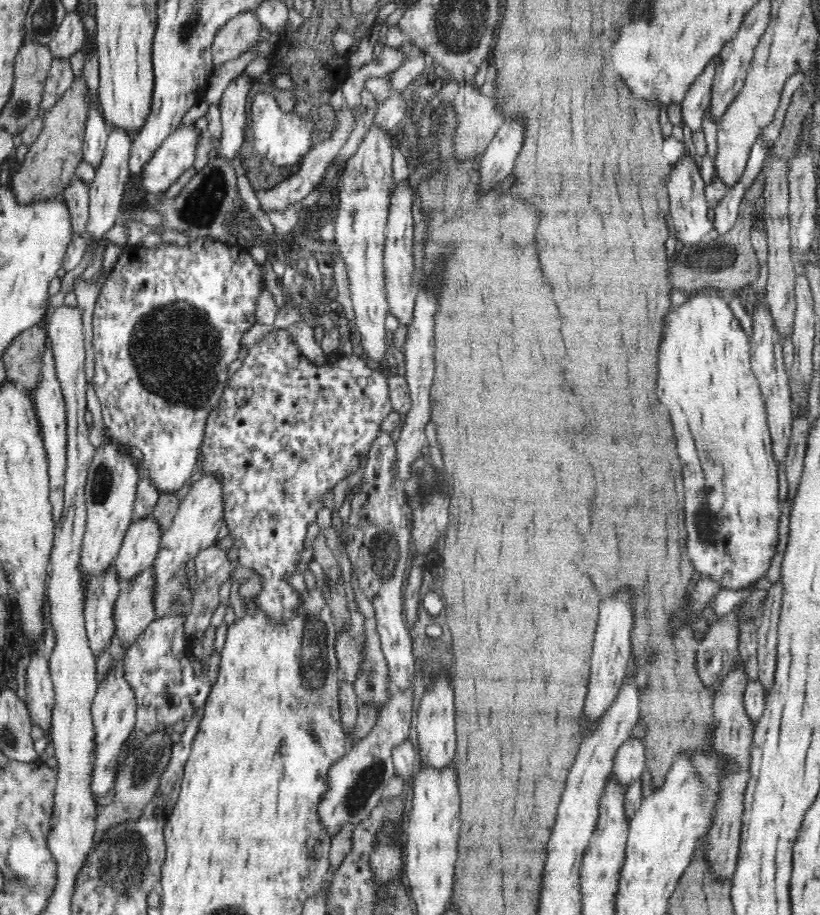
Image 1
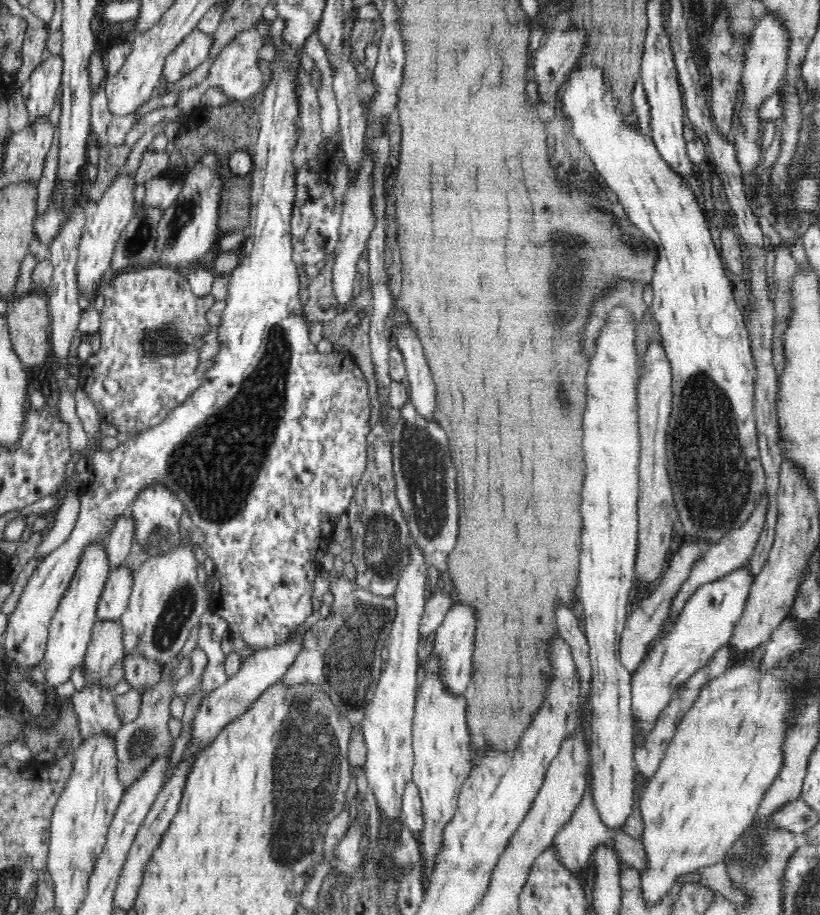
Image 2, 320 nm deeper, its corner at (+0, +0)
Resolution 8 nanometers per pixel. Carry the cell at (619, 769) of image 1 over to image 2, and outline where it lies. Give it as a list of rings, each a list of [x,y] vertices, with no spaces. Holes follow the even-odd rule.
[[[748,564],[744,567],[730,571],[712,583],[706,583],[698,587],[692,596],[688,597],[684,608],[680,610],[675,623],[667,630],[662,639],[658,639],[647,651],[647,656],[641,665],[631,675],[631,709],[634,717],[634,734],[647,736],[654,728],[658,715],[666,708],[672,695],[678,688],[694,674],[700,667],[706,666],[712,655],[731,639],[734,627],[742,616],[750,588],[755,578],[752,577]]]

